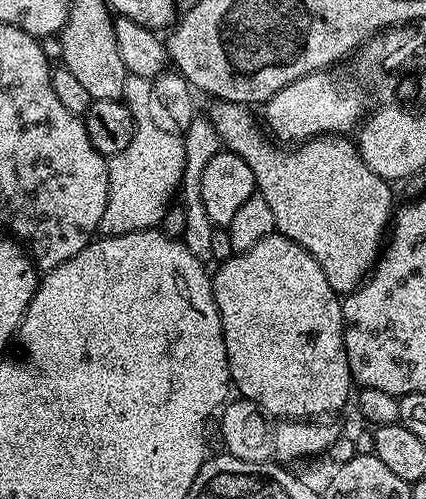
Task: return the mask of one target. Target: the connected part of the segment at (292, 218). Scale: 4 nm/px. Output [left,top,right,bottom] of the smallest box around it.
[209,101,393,297]

